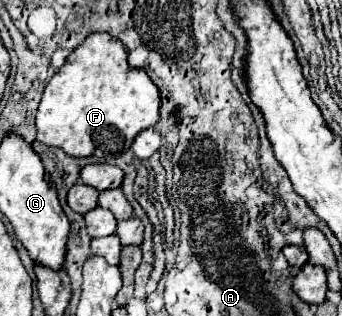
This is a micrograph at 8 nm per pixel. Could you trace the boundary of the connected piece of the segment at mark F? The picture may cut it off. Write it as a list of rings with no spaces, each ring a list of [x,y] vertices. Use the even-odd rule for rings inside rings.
[[[90,34],[46,84],[38,114],[38,142],[58,146],[70,156],[94,156],[108,162],[128,152],[134,136],[154,126],[160,116],[160,92],[148,74],[130,68],[128,52],[110,34]]]

